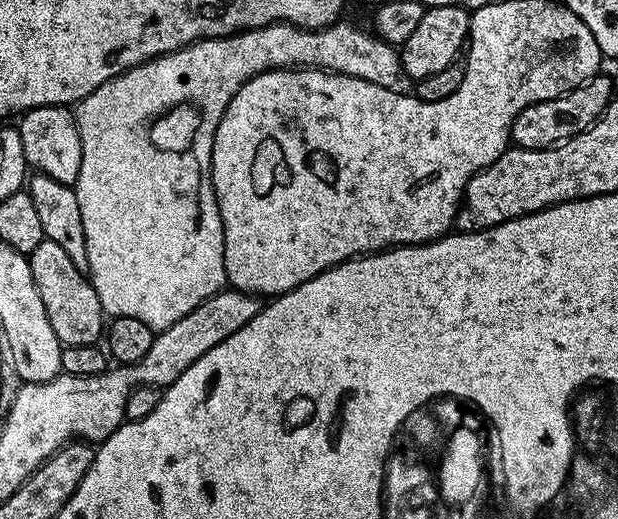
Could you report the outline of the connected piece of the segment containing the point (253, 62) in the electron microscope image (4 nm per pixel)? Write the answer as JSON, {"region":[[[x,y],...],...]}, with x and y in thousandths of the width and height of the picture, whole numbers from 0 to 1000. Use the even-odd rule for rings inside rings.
{"region":[[[552,35],[526,54],[484,54],[474,46],[439,46],[422,54],[406,54],[396,62],[380,62],[375,69],[354,69],[338,77],[322,77],[286,100],[272,100],[265,108],[252,108],[248,116],[204,135],[196,146],[186,146],[178,158],[159,166],[139,191],[121,202],[120,222],[126,258],[133,266],[133,328],[126,328],[126,343],[120,356],[126,374],[126,399],[133,403],[133,443],[139,443],[139,497],[142,522],[152,559],[159,566],[159,582],[165,582],[165,597],[176,611],[202,609],[223,613],[223,620],[236,620],[248,642],[282,628],[307,597],[314,597],[333,574],[358,561],[369,547],[366,505],[362,503],[362,437],[353,405],[353,389],[343,356],[343,291],[346,289],[346,258],[353,250],[353,235],[366,220],[366,204],[372,204],[372,189],[385,181],[385,173],[400,154],[426,139],[442,139],[447,131],[518,131],[523,139],[545,139],[566,150],[586,150],[592,158],[605,158],[605,166],[641,170],[650,154],[647,102],[642,87],[628,85],[623,77],[587,62],[573,46],[561,46]]]}

